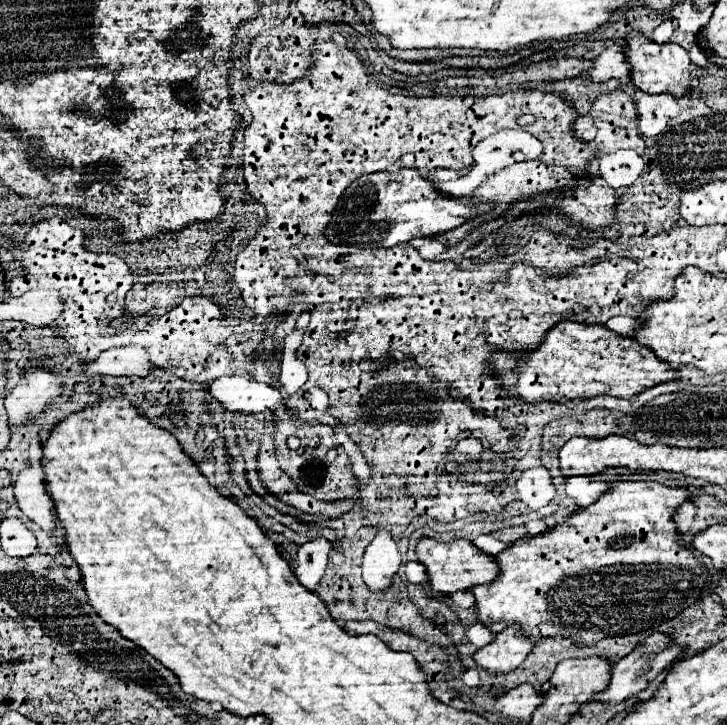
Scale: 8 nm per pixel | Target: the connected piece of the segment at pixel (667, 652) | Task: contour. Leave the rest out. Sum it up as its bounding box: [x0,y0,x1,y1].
[593,633,681,705]

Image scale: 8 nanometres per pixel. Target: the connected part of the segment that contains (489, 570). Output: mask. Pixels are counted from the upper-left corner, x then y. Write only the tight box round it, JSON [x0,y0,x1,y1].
[415,537,499,595]

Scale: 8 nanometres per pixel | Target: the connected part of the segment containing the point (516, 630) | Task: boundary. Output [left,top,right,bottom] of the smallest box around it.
[473,625,533,675]

